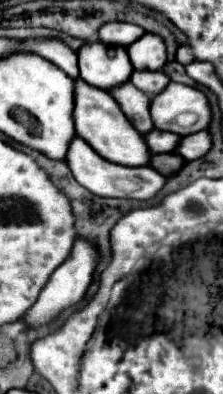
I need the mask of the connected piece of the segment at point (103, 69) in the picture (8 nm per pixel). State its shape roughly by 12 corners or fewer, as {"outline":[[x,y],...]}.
{"outline":[[124,48],[78,50],[80,78],[100,90],[130,80]]}

